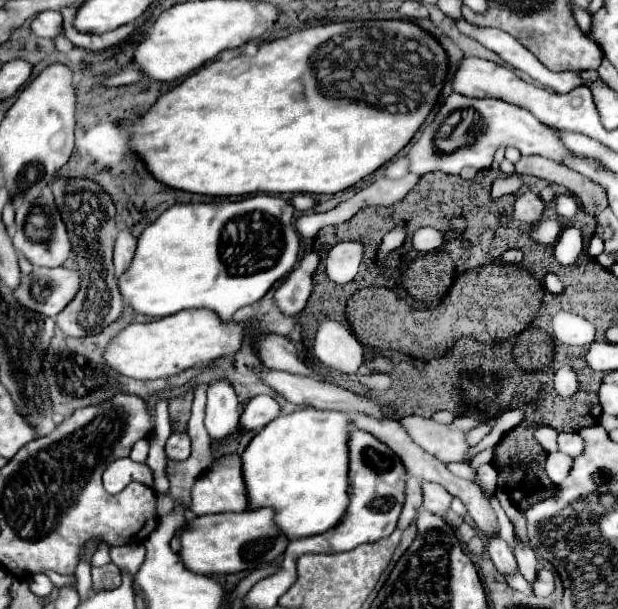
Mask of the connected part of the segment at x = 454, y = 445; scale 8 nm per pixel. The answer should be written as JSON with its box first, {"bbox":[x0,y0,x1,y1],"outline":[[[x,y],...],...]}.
{"bbox":[400,415,480,461],"outline":[[[420,415],[402,417],[400,425],[412,437],[416,445],[420,445],[430,455],[438,457],[440,461],[464,461],[468,445],[464,443],[464,433],[472,427],[480,425],[476,417],[456,417],[452,423],[442,425]]]}

